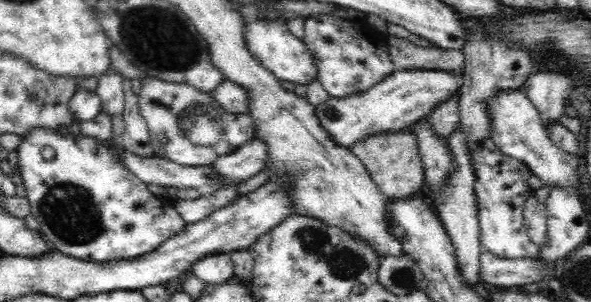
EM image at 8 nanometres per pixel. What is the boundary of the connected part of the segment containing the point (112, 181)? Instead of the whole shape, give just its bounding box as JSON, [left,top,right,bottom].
[16,128,187,262]

